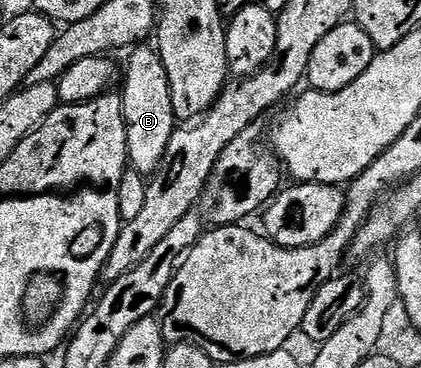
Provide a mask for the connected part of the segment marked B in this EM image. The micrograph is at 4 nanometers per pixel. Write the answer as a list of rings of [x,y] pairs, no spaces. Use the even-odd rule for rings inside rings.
[[[143,44],[133,47],[128,55],[126,70],[122,72],[124,86],[120,90],[120,100],[126,122],[129,165],[140,175],[150,176],[159,168],[178,121],[170,98],[169,75],[166,74],[159,53]]]

